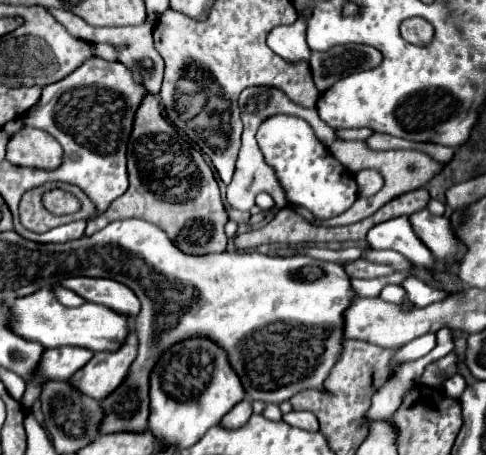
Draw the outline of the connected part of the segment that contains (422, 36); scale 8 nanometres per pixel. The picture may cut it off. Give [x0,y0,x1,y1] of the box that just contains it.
[402,17,434,45]

